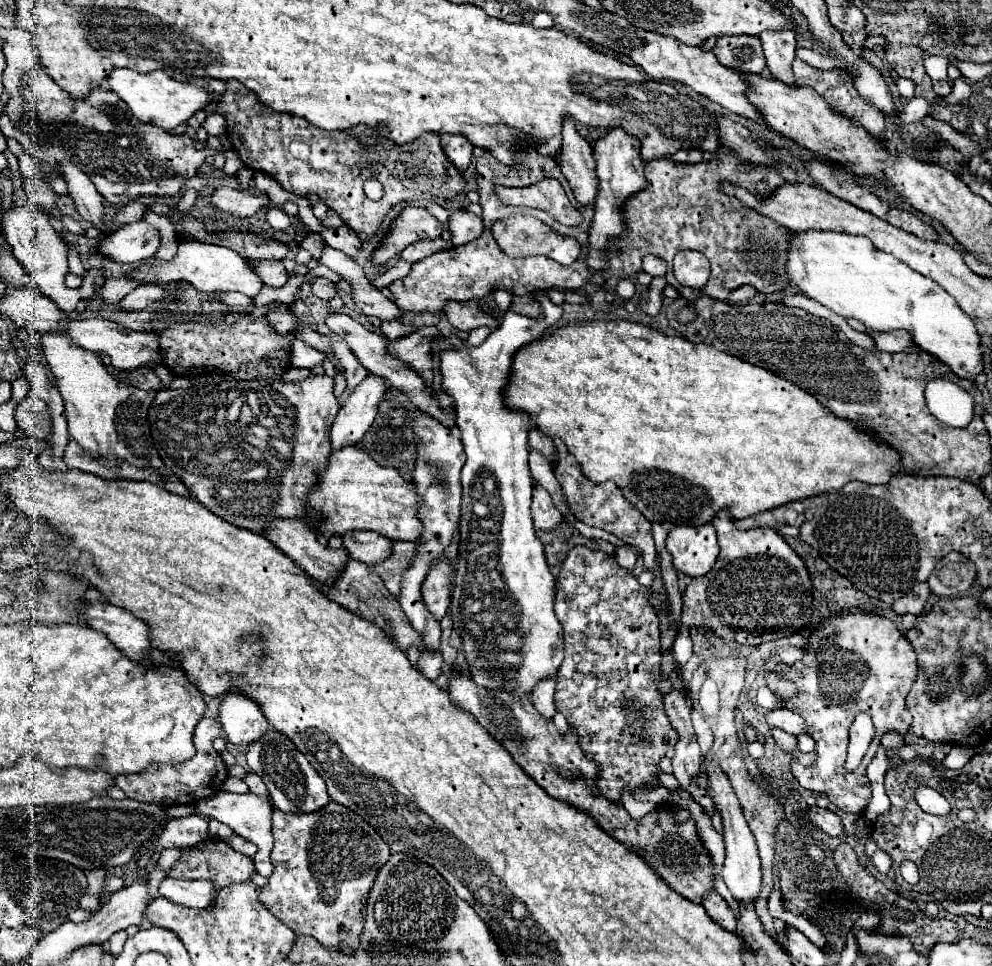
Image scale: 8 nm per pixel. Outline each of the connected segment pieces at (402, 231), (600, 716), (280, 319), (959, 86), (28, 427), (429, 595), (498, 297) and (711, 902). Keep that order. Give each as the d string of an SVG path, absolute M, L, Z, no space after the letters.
M406 206L398 220L392 224L382 246L394 246L396 252L402 252L408 244L416 240L434 240L442 234L442 222L434 218L426 208Z
M572 548L558 574L558 592L554 600L556 616L564 628L564 662L558 670L558 686L554 694L556 708L566 716L580 736L580 746L594 762L600 762L596 784L608 800L620 800L620 790L628 784L630 792L642 784L658 782L658 762L666 754L666 744L676 744L678 734L664 710L662 694L656 690L656 674L660 674L660 628L652 610L652 592L642 586L634 574L618 566L612 554Z
M274 308L274 310L270 310L266 316L268 316L268 320L272 322L274 330L278 330L280 334L294 332L296 326L298 326L298 320L296 320L294 312L292 312L292 310L286 310L286 308Z
M958 80L958 82L954 82L952 92L950 92L946 98L940 98L940 102L946 102L946 104L958 104L958 102L966 100L970 94L972 94L970 86L968 86L964 80Z
M26 396L16 406L16 424L18 424L18 430L26 436L32 436L38 440L48 440L52 436L50 410L48 410L48 404L40 398Z
M450 564L434 566L428 570L424 582L422 582L422 602L432 612L436 620L442 620L448 608L450 600L450 576L452 568Z
M496 290L492 296L494 296L494 300L496 300L496 304L498 304L500 310L504 310L504 312L510 310L510 304L512 304L512 298L514 298L510 292L506 292L506 290Z
M708 892L704 894L704 900L702 900L702 906L706 908L708 916L712 916L714 922L718 922L722 928L734 932L736 930L736 916L732 912L732 908L724 902L724 898L718 894L718 892Z

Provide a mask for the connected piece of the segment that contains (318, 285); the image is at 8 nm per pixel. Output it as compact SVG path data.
M314 278L314 284L312 284L312 294L322 298L322 300L330 300L334 294L336 294L336 286L328 280L328 278Z

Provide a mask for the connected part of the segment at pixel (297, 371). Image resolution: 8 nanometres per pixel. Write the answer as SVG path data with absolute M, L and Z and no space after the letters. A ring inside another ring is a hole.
M288 368L284 372L284 380L304 380L304 378L310 378L310 376L314 376L314 372L308 370L308 368Z

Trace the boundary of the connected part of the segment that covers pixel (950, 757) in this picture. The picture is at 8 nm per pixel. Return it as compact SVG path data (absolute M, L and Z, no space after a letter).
M952 748L952 750L946 754L946 758L942 760L942 764L944 764L946 768L962 768L970 758L972 758L972 754L966 752L966 748Z

